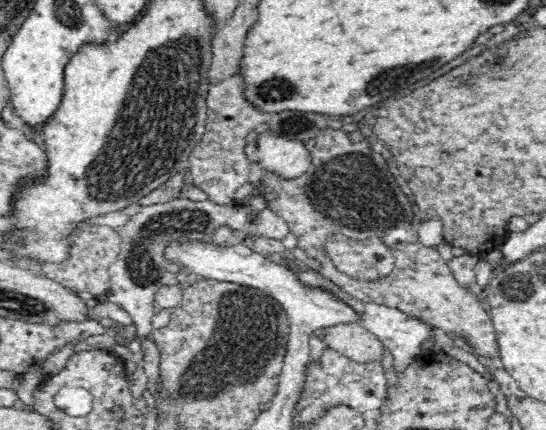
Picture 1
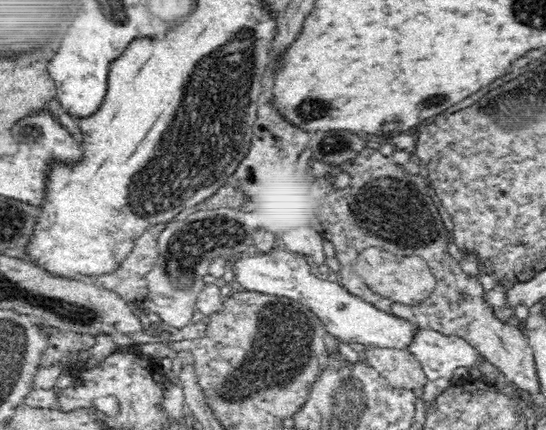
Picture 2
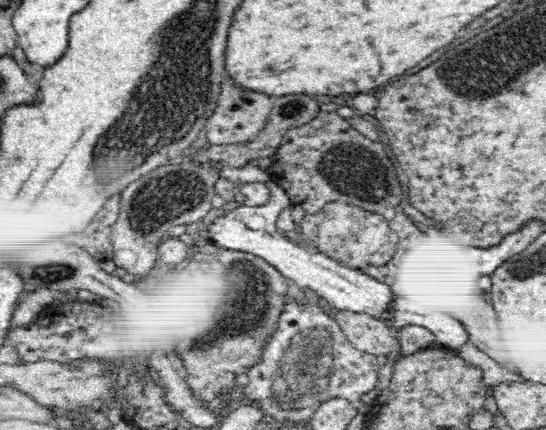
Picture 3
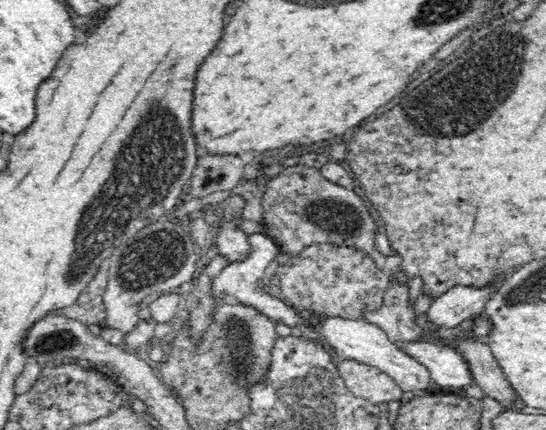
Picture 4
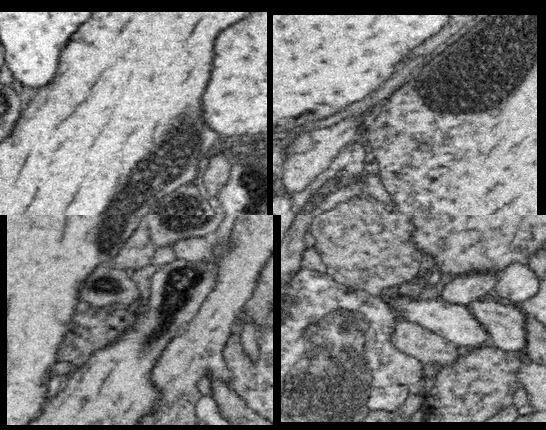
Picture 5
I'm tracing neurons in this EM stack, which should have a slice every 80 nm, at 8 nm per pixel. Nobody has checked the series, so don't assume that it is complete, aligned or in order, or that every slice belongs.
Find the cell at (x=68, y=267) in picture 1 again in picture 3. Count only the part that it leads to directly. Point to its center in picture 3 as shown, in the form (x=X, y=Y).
(x=96, y=239)

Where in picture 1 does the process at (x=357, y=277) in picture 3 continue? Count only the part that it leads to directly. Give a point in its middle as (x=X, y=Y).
(x=308, y=309)

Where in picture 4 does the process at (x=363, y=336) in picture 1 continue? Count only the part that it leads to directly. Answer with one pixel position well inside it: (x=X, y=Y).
(x=375, y=385)

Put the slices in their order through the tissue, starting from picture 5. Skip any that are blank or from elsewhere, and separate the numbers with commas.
5, 4, 3, 2, 1

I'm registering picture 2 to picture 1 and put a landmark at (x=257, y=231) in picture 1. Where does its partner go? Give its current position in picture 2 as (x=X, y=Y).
(x=299, y=245)

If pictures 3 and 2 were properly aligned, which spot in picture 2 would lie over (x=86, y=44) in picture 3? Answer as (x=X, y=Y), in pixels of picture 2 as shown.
(x=120, y=87)

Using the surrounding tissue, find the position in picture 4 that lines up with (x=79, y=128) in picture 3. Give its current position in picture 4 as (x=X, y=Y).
(x=58, y=199)

